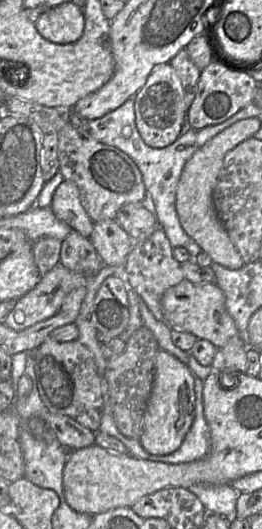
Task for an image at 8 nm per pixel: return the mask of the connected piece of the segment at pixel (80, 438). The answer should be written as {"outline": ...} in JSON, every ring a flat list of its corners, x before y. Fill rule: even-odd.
{"outline":[[46,411,44,420,56,433,59,442,72,450,95,444,95,432,84,427,74,419]]}

